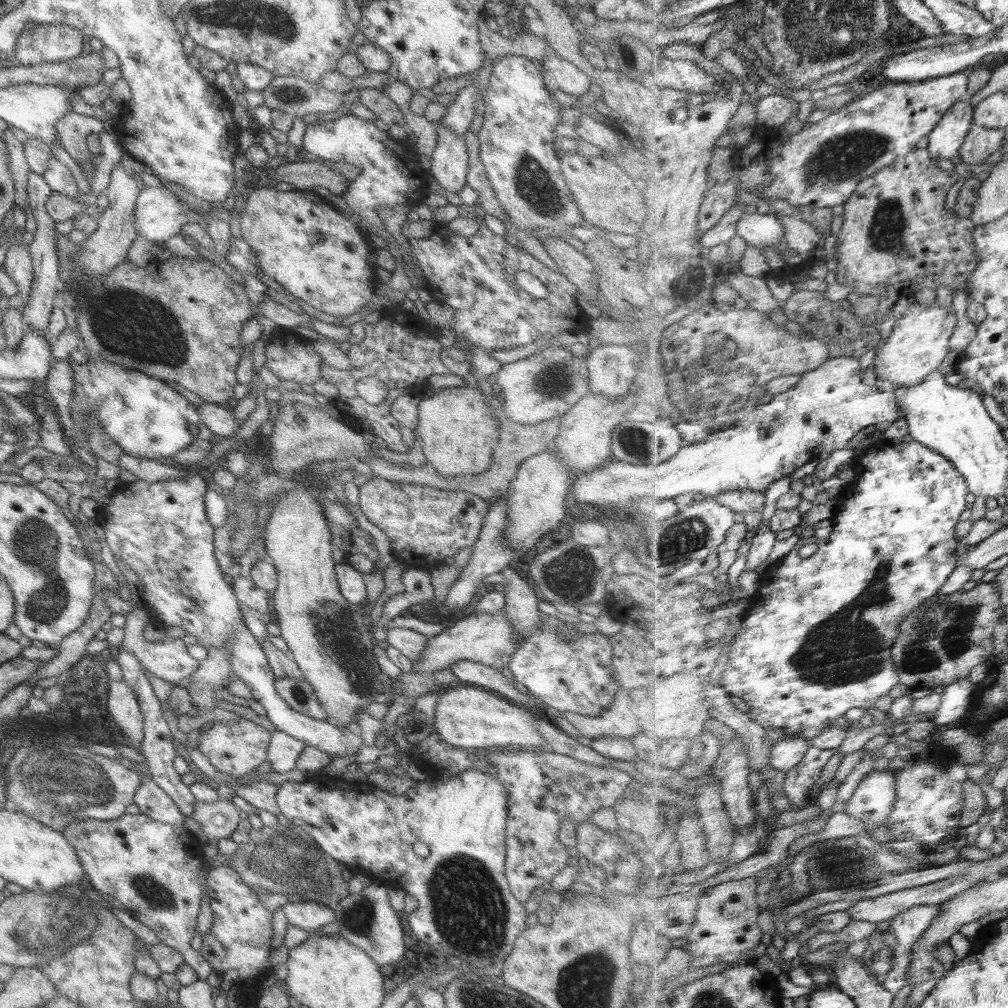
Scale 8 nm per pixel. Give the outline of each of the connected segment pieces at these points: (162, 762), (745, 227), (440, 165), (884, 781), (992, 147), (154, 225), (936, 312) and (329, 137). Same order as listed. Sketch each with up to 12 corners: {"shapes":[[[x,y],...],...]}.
{"shapes":[[[117,652],[122,681],[142,714],[148,777],[191,817],[196,800],[172,762],[171,733],[138,661]],[[773,211],[743,213],[738,235],[748,245],[777,250],[784,224]],[[433,122],[432,180],[449,193],[466,182],[463,136]],[[872,770],[845,812],[884,826],[897,801],[896,771]],[[972,123],[960,158],[981,165],[1004,148],[1006,129]],[[164,186],[136,196],[136,234],[159,245],[182,224],[209,217]],[[913,302],[874,358],[897,391],[943,364],[954,311]],[[355,116],[305,125],[302,149],[361,168],[345,206],[384,230],[414,206],[429,174],[412,146]]]}

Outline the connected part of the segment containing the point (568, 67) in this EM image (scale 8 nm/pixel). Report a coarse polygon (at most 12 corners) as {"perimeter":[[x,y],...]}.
{"perimeter":[[549,54],[541,68],[561,94],[588,92],[587,76],[573,64]]}

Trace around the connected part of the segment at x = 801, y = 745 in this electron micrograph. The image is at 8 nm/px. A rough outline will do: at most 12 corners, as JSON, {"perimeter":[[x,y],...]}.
{"perimeter":[[785,735],[773,744],[769,765],[787,773],[811,745],[803,736]]}

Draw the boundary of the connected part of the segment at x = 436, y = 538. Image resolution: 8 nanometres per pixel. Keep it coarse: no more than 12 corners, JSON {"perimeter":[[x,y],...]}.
{"perimeter":[[372,477],[357,506],[411,566],[470,549],[490,503]]}

